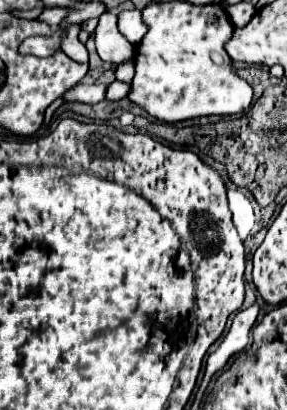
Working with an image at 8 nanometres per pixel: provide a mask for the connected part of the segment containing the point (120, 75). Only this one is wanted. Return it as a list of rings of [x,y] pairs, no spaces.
[[[126,60],[116,68],[116,80],[132,82],[132,78],[134,78],[134,60]]]

